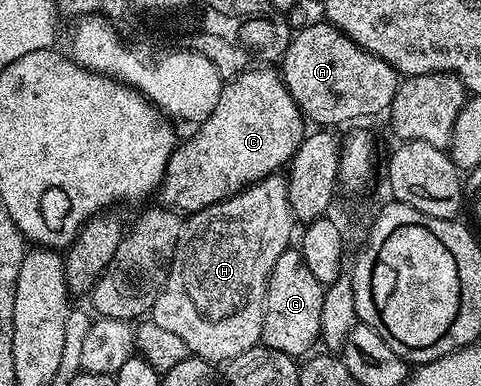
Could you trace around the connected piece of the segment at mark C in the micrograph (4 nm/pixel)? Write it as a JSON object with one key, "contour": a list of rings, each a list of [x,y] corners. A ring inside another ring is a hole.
{"contour":[[[253,68],[237,74],[223,85],[216,108],[205,121],[199,123],[194,136],[187,143],[181,141],[172,151],[156,193],[157,199],[161,200],[159,203],[167,209],[193,214],[240,194],[247,186],[277,173],[281,169],[279,166],[287,167],[291,163],[306,136],[304,126],[304,115],[275,69]]]}

